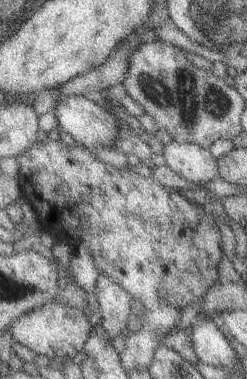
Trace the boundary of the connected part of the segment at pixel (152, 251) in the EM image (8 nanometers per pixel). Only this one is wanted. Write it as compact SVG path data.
M45 139L44 141L39 141L36 140L23 154L20 154L20 156L18 156L16 158L16 162L18 164L18 174L16 176L17 180L18 180L18 185L20 188L20 193L21 193L21 200L20 202L22 203L22 205L29 205L33 211L36 213L37 216L37 225L38 225L38 230L40 231L49 231L50 233L53 233L56 236L57 240L63 240L65 242L67 242L70 246L74 247L76 242L80 242L83 241L86 244L86 247L88 248L88 251L91 253L91 258L93 261L93 266L94 269L97 270L98 273L104 273L105 276L113 282L116 282L119 284L119 286L132 298L138 299L140 300L140 302L142 302L142 304L144 306L146 306L147 308L154 306L154 304L156 304L158 301L167 301L168 303L170 303L171 305L175 306L175 309L178 309L179 312L182 312L182 309L187 305L187 304L191 304L194 302L200 302L200 300L202 300L202 295L207 293L207 290L209 289L209 287L211 285L213 285L217 280L216 277L216 263L218 262L218 260L220 259L221 256L223 256L224 254L222 253L222 250L220 249L220 234L219 234L219 230L217 229L217 227L215 226L215 223L213 222L212 218L209 216L209 210L208 207L206 206L206 212L208 212L208 216L206 216L206 214L204 214L204 212L200 209L197 208L194 205L194 202L191 202L191 198L188 194L184 193L184 192L180 192L180 191L174 191L168 187L164 187L161 186L156 180L152 179L152 178L142 178L140 176L138 176L137 174L135 174L134 172L132 172L132 170L130 170L130 167L127 168L122 168L121 170L119 169L115 169L111 166L108 166L108 164L104 164L103 162L98 162L98 160L94 160L93 164L98 164L98 166L96 166L96 168L94 168L94 170L92 170L92 174L90 174L90 170L86 170L86 172L84 172L84 174L82 174L82 158L93 158L92 154L89 152L88 149L82 147L82 146L65 146L64 144L60 143L59 141L51 141L49 139Z

